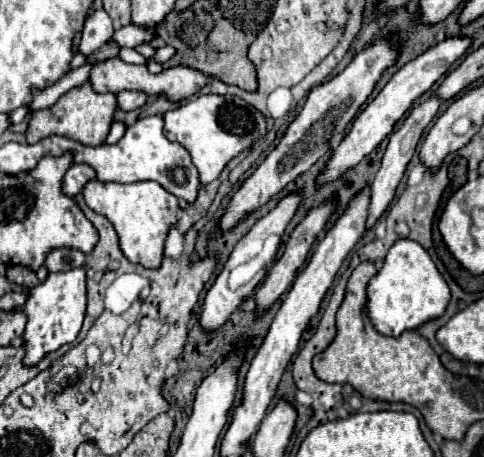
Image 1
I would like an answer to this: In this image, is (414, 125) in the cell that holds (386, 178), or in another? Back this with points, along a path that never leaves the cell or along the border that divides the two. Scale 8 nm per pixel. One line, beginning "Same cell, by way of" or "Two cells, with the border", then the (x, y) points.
Same cell, by way of (395, 144)

